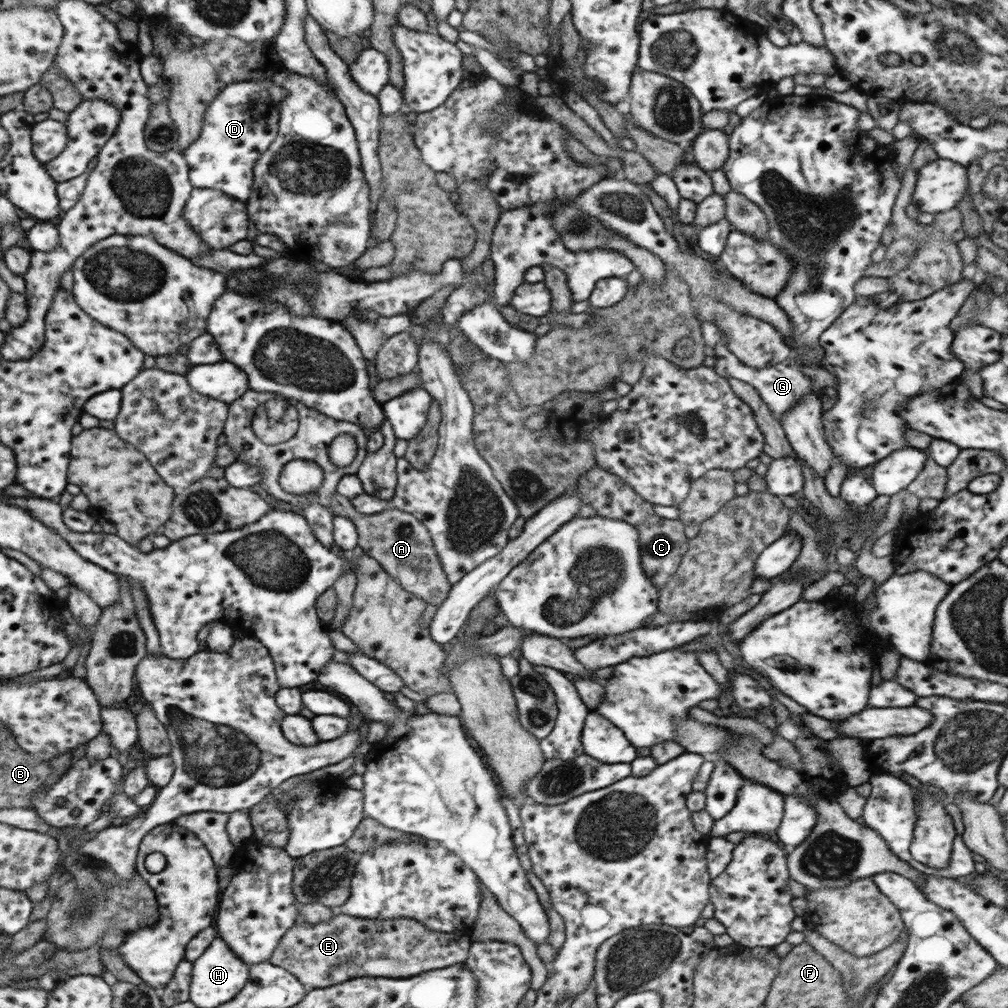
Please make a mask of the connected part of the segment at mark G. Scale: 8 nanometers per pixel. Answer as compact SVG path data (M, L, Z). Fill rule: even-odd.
M721 330L720 341L714 347L715 356L718 359L714 366L715 371L724 378L732 377L739 381L751 384L761 396L761 399L768 405L771 415L781 423L783 414L798 404L798 401L805 395L817 390L817 386L810 377L803 375L800 371L800 364L793 352L790 352L782 362L767 366L761 369L744 364L733 352L726 346L727 334Z

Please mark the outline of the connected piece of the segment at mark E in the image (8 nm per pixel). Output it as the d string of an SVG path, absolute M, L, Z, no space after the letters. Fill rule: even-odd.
M338 911L332 920L320 923L296 924L282 936L269 958L269 963L291 972L307 988L326 988L350 979L364 976L374 977L413 977L423 972L446 968L466 960L471 945L468 931L438 932L428 930L418 920L408 917L390 920L366 920L348 916Z

